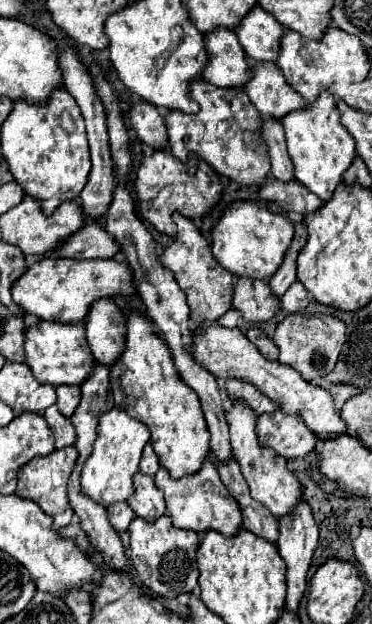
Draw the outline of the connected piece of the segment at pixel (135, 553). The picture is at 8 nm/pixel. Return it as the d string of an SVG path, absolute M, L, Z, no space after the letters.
M163 515L155 521L145 521L141 517L133 519L129 525L129 547L131 561L141 579L141 583L153 593L161 597L177 597L179 593L191 593L197 587L197 561L195 553L199 547L199 535L189 529L173 527L171 517Z

